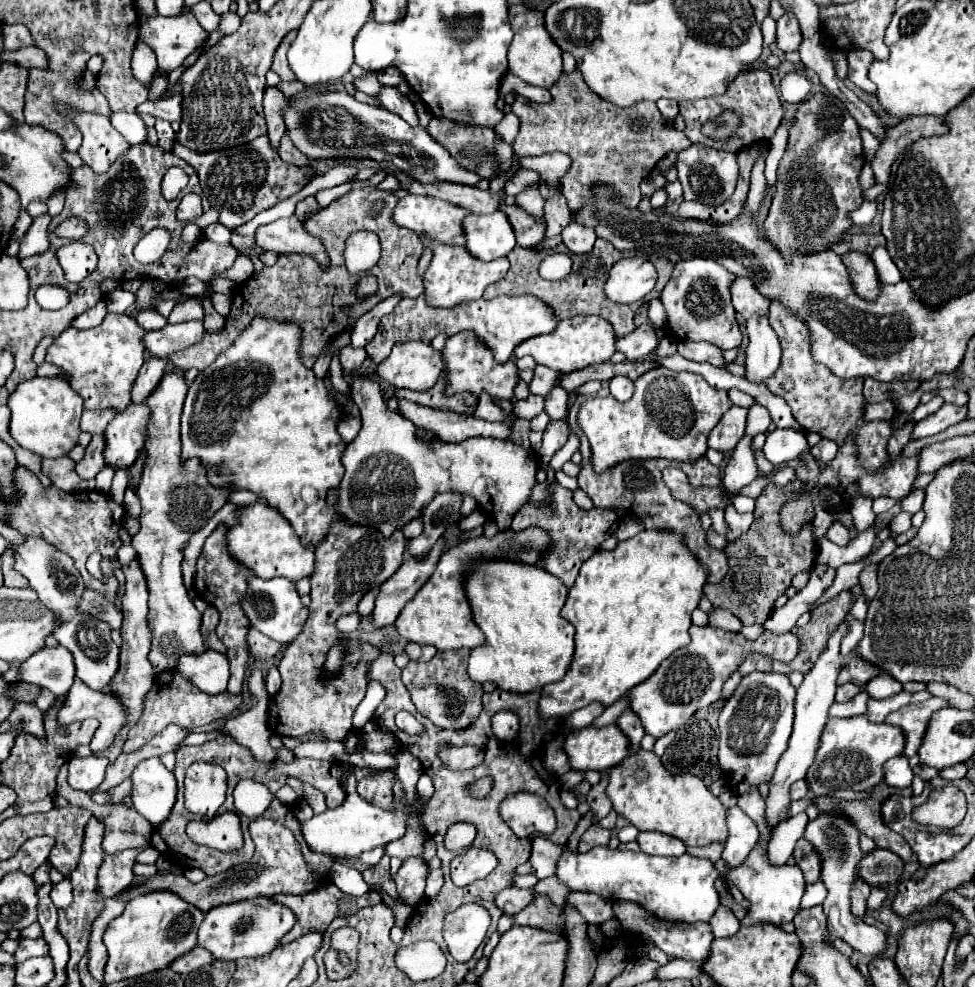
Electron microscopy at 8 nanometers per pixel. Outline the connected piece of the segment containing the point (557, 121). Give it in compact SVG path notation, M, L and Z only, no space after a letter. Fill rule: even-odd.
M575 68L573 72L561 72L559 80L549 88L551 92L551 102L547 104L537 104L531 102L529 98L513 92L515 102L511 104L513 114L519 118L519 134L513 142L513 152L517 156L543 156L549 152L563 152L571 158L571 166L567 174L561 178L561 190L563 196L567 198L569 210L579 212L587 204L593 204L593 188L595 186L605 186L611 188L611 196L619 196L619 202L627 208L637 208L641 200L639 192L639 182L649 176L649 172L655 168L655 164L669 154L669 122L661 116L657 110L655 102L641 102L633 104L633 108L613 108L613 104L605 104L583 80L581 72ZM633 122L643 122L643 136L635 136Z

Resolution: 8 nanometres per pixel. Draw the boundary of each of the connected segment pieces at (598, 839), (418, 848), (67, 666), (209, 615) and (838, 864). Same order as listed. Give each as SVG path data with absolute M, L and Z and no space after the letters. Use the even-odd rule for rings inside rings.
M593 824L579 840L579 852L589 852L589 848L595 848L595 846L607 846L609 844L609 838L611 838L611 832Z
M409 816L407 818L407 832L403 838L393 840L387 844L387 854L389 856L397 856L401 860L415 856L415 858L423 858L423 850L425 850L425 840L427 840L427 832L421 824L421 820L417 816Z
M43 648L35 652L29 660L21 664L17 670L3 672L3 680L7 682L29 682L35 686L43 686L51 690L55 696L63 696L69 692L75 678L73 656L67 648Z
M209 606L201 618L201 636L209 650L217 650L217 652L225 654L225 644L221 644L221 640L217 640L217 636L215 636L217 622L219 622L219 612L217 612L217 608Z
M817 816L813 822L807 824L805 840L813 842L813 846L821 852L823 872L821 880L825 882L829 894L823 902L823 912L827 916L827 928L833 938L845 940L853 950L859 950L865 956L881 956L887 950L887 936L879 928L867 924L863 918L857 918L849 912L849 888L851 882L857 878L857 860L861 860L863 852L859 848L859 832L851 828L849 820L843 816Z

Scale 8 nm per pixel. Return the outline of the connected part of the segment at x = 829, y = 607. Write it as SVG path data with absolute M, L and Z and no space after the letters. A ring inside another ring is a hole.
M849 590L841 592L839 596L835 596L833 600L817 606L811 614L809 624L805 624L805 628L795 626L793 632L799 638L799 652L793 658L793 662L783 664L783 672L791 672L791 670L799 670L802 674L806 674L815 664L815 660L819 658L819 654L825 650L825 644L829 640L829 636L835 632L835 628L839 628L841 620L845 620L845 616L849 614L853 602L851 602L851 594Z

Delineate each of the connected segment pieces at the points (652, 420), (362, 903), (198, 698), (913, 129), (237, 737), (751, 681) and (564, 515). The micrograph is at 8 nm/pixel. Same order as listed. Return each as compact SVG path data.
M653 368L635 380L635 394L631 398L633 420L629 420L625 408L615 408L625 404L611 404L605 400L615 400L615 398L613 396L591 398L579 410L579 424L591 442L595 472L603 472L605 468L611 468L613 464L619 464L621 460L629 460L629 458L667 458L679 462L697 460L701 458L701 454L707 452L709 432L721 420L721 416L733 406L727 392L711 388L703 376L691 372L673 372L667 368Z
M329 882L329 884L323 884L323 886L315 888L315 890L311 890L311 892L307 892L307 894L299 894L299 896L293 896L293 894L277 894L277 896L271 896L271 898L273 898L273 902L287 906L287 908L295 914L295 918L297 918L297 924L281 938L281 944L289 944L289 942L293 942L293 940L297 940L299 936L309 934L309 932L325 932L327 926L333 922L333 918L337 918L337 916L349 916L349 914L353 914L353 912L357 912L357 910L361 910L361 908L365 908L365 906L373 906L373 904L379 904L379 902L381 902L381 896L379 896L375 890L369 890L367 894L355 898L355 900L349 904L349 896L343 894L343 892L341 892L335 884L331 884L331 882Z
M175 670L163 672L163 674L155 676L155 684L153 684L149 696L145 698L143 716L135 724L135 728L129 732L129 738L127 738L125 746L123 746L123 752L135 752L135 750L143 748L153 736L157 736L169 724L177 724L181 728L195 728L195 726L209 724L213 720L223 720L239 704L241 704L241 696L233 696L229 692L211 696L211 694L201 692L199 688L193 688L193 684L189 684L183 676L177 676Z
M917 118L917 120L905 120L899 122L895 128L891 128L883 142L879 144L873 160L871 160L871 168L875 174L875 184L887 184L889 182L889 174L891 174L891 164L895 162L895 156L909 146L913 140L925 138L925 136L935 136L947 132L943 118Z
M251 668L247 682L249 682L251 692L257 696L257 704L253 708L249 708L247 714L239 714L235 718L229 718L217 730L225 736L231 736L237 744L249 748L257 760L271 762L275 758L281 758L284 762L291 762L295 759L293 751L286 747L276 751L269 746L269 736L271 736L269 724L267 724L267 718L269 718L267 716L267 698L269 698L269 694L265 690L265 680L263 680L261 670Z
M751 672L743 676L719 714L719 764L729 774L733 790L745 782L745 790L771 780L793 730L795 688L779 672Z
M551 484L549 490L549 498L545 502L545 506L535 506L533 502L527 502L523 508L519 508L519 512L513 518L511 528L527 528L527 526L541 526L545 528L551 536L553 542L559 546L555 548L547 558L545 558L545 570L553 576L557 576L567 588L573 586L577 572L581 568L581 564L585 560L589 560L597 550L599 544L613 534L613 530L617 528L617 516L613 514L613 510L609 508L593 508L593 510L581 510L575 502L573 502L573 492L565 490L561 484Z

